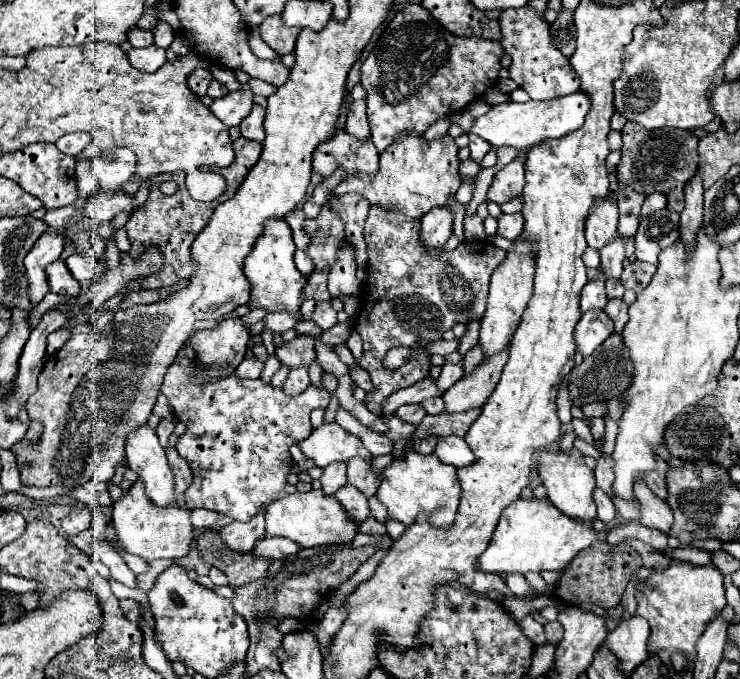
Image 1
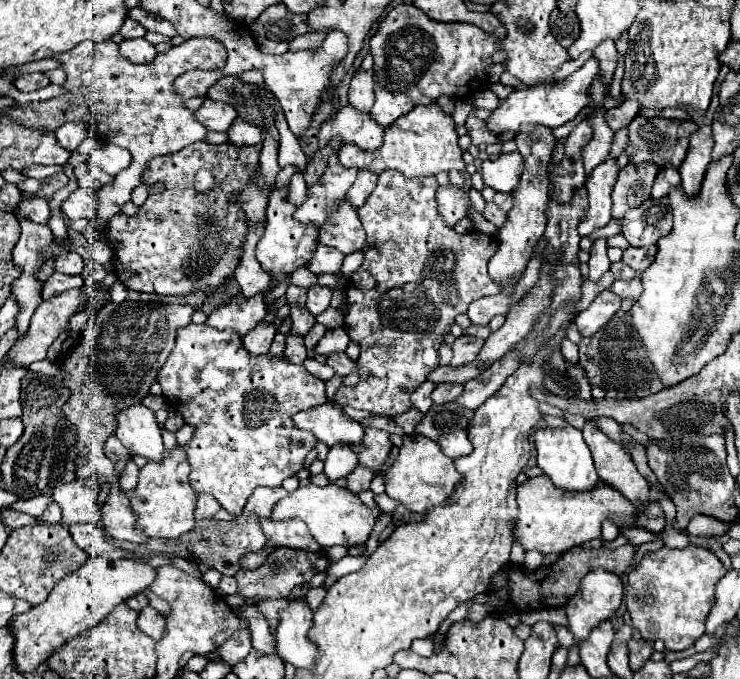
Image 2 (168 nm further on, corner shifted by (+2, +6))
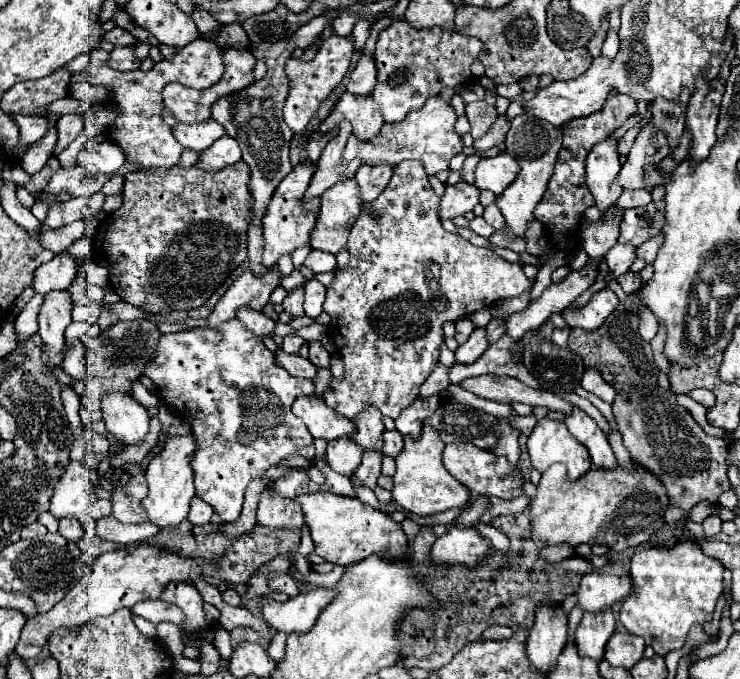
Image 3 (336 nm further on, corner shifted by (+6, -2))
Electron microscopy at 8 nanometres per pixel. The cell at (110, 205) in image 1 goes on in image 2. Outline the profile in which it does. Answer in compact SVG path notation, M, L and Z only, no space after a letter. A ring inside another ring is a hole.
M78 188L74 190L68 200L62 202L62 212L68 214L70 220L80 220L80 218L96 218L98 210L98 194L92 192L90 188Z

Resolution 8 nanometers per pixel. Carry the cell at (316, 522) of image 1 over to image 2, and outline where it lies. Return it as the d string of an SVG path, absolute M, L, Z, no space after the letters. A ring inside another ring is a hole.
M310 484L310 486L298 486L286 498L278 500L272 510L272 520L280 522L280 520L298 518L310 528L310 534L322 548L330 548L336 544L350 548L354 544L364 544L368 540L370 530L380 514L382 512L378 506L372 510L366 508L362 504L362 500L358 496L356 498L350 496L350 492L346 492L346 488L340 488L336 484L328 484L328 486Z

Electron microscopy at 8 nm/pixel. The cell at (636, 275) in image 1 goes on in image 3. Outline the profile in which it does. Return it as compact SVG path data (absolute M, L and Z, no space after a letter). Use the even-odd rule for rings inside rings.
M664 234L652 236L652 238L646 240L642 246L638 246L638 250L636 250L638 258L642 258L642 260L646 260L646 262L654 262L654 258L656 258L662 242L664 242Z

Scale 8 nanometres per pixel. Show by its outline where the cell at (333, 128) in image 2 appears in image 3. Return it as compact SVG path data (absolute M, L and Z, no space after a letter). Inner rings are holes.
M342 92L330 116L320 124L320 132L334 130L344 118L354 124L352 132L362 140L374 138L384 124L384 116L380 114L380 108L372 96L354 96L350 92Z

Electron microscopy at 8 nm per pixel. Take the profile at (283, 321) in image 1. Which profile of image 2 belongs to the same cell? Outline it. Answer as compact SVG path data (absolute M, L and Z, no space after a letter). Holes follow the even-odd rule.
M290 284L290 286L288 286L288 292L286 292L286 304L288 304L290 308L294 308L294 306L304 308L304 306L306 306L306 292L304 292L304 288Z

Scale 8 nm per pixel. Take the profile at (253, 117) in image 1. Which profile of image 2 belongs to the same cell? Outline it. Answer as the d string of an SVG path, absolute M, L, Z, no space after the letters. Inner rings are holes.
M236 118L234 124L228 128L228 140L236 146L254 146L264 140L260 126L254 122L248 122L244 118Z

